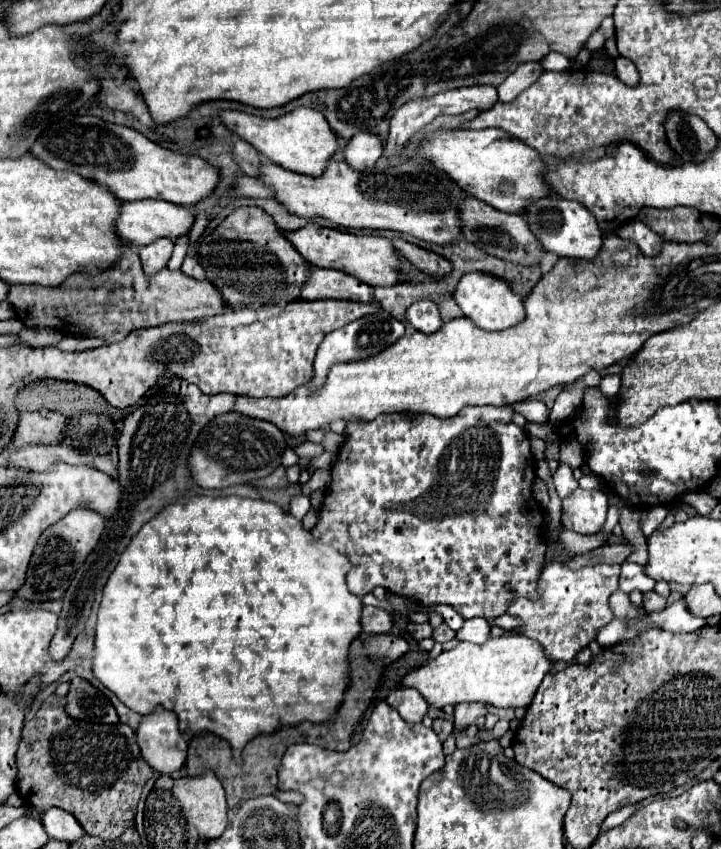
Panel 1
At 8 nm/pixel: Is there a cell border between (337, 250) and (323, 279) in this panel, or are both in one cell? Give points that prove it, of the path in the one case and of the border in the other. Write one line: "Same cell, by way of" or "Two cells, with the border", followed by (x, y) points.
Two cells, with the border (309, 265), (345, 272), (373, 287)

